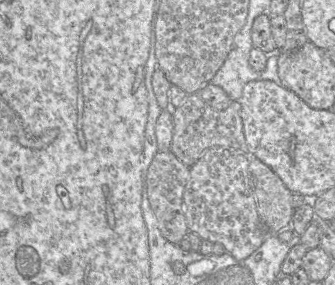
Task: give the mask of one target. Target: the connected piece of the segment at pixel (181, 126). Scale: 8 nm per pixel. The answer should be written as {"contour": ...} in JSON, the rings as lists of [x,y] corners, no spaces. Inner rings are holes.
{"contour":[[[190,94],[180,106],[172,109],[172,116],[173,138],[170,150],[187,167],[193,166],[200,156],[212,147],[233,149],[250,155],[243,132],[239,101],[232,101],[225,110],[216,110],[199,94]]]}

